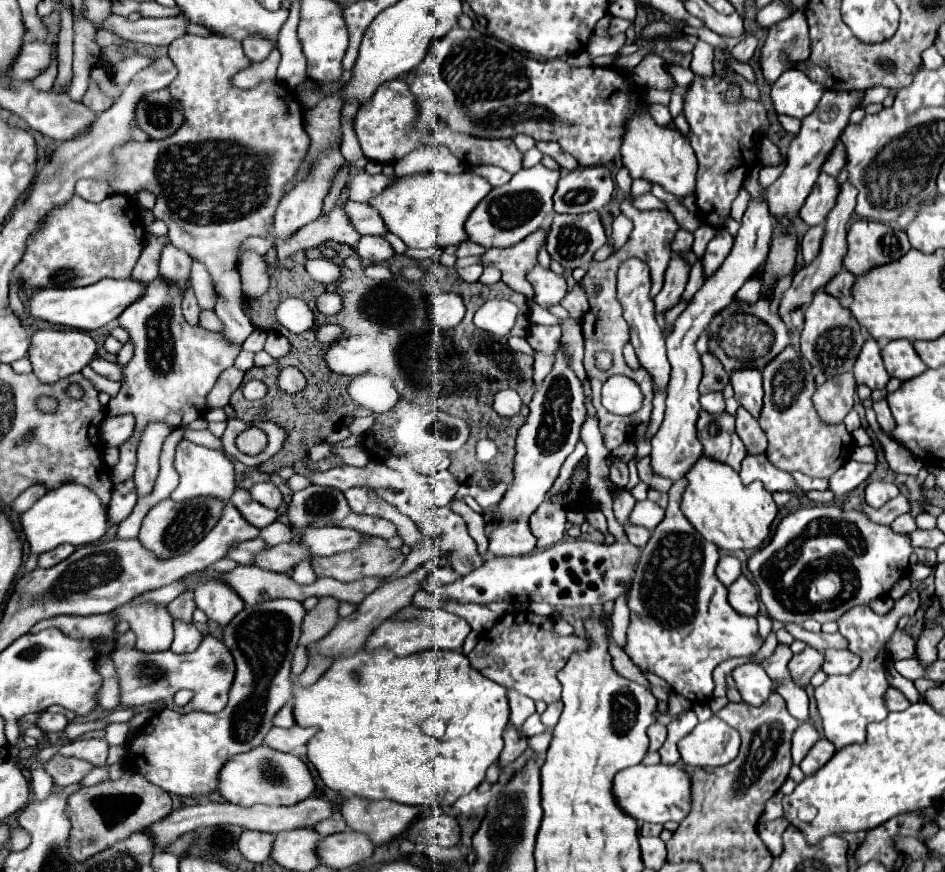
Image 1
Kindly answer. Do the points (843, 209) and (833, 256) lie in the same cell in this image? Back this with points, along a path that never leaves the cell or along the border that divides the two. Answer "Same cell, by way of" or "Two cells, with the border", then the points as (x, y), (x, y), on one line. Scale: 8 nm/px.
Same cell, by way of (834, 256)

